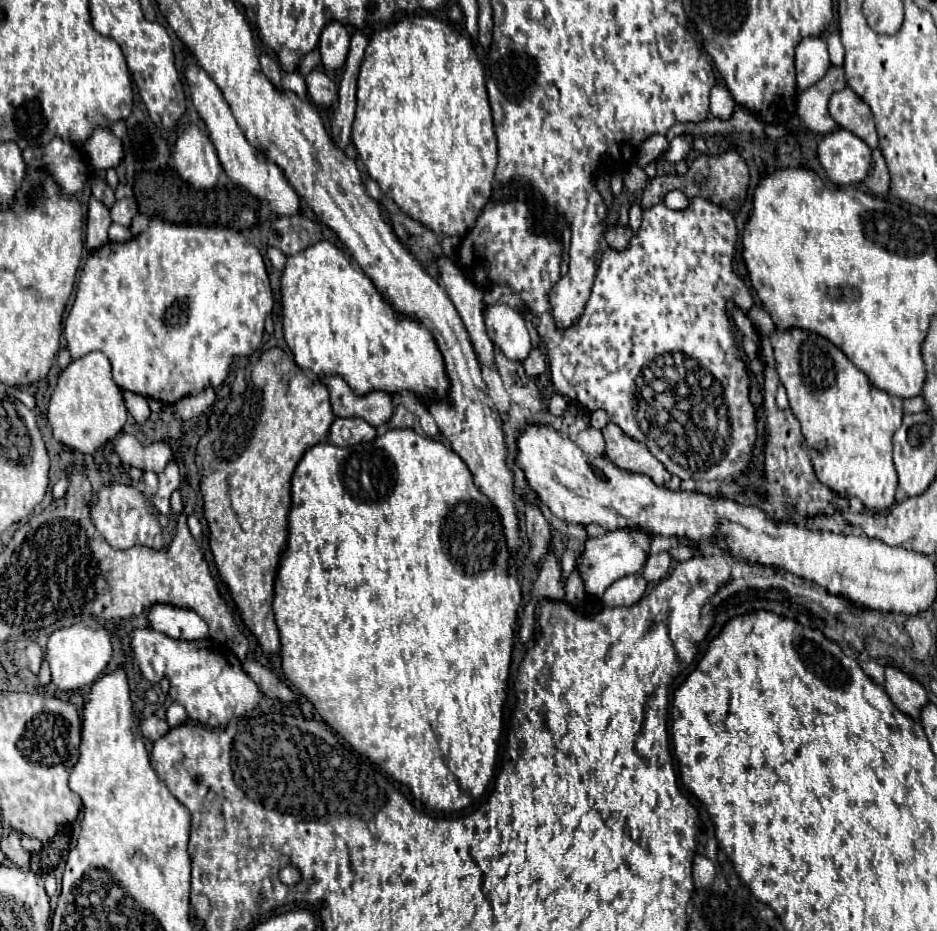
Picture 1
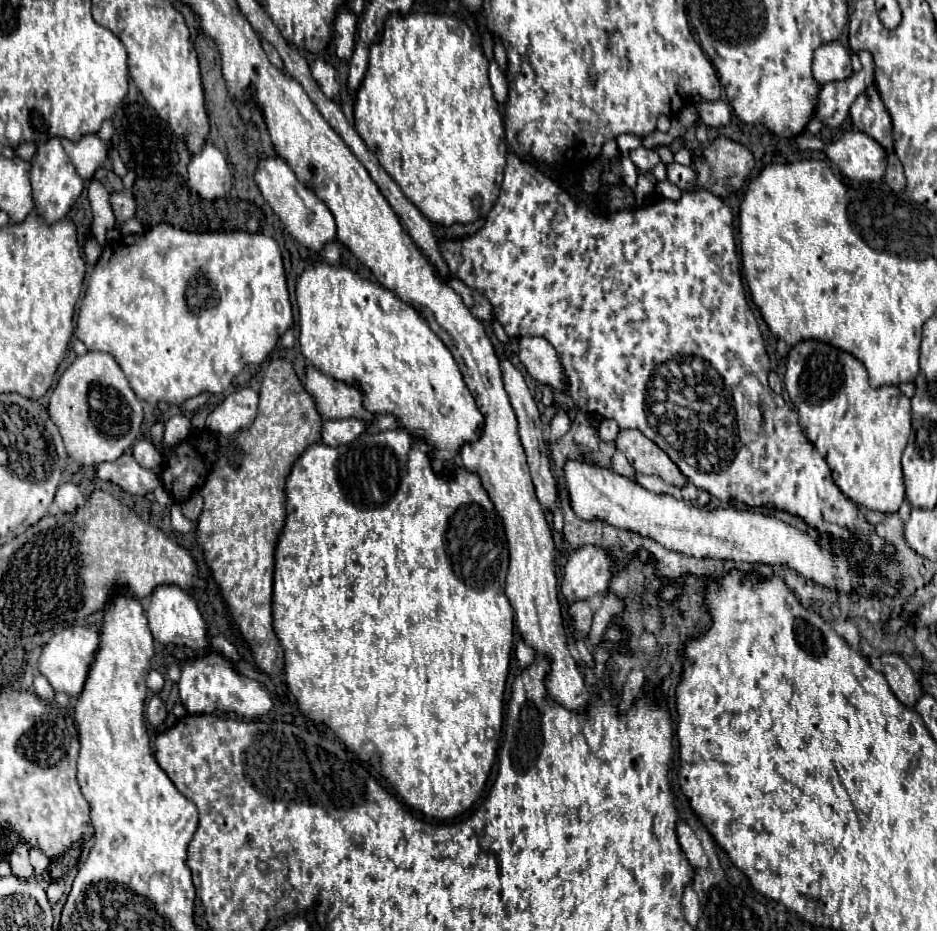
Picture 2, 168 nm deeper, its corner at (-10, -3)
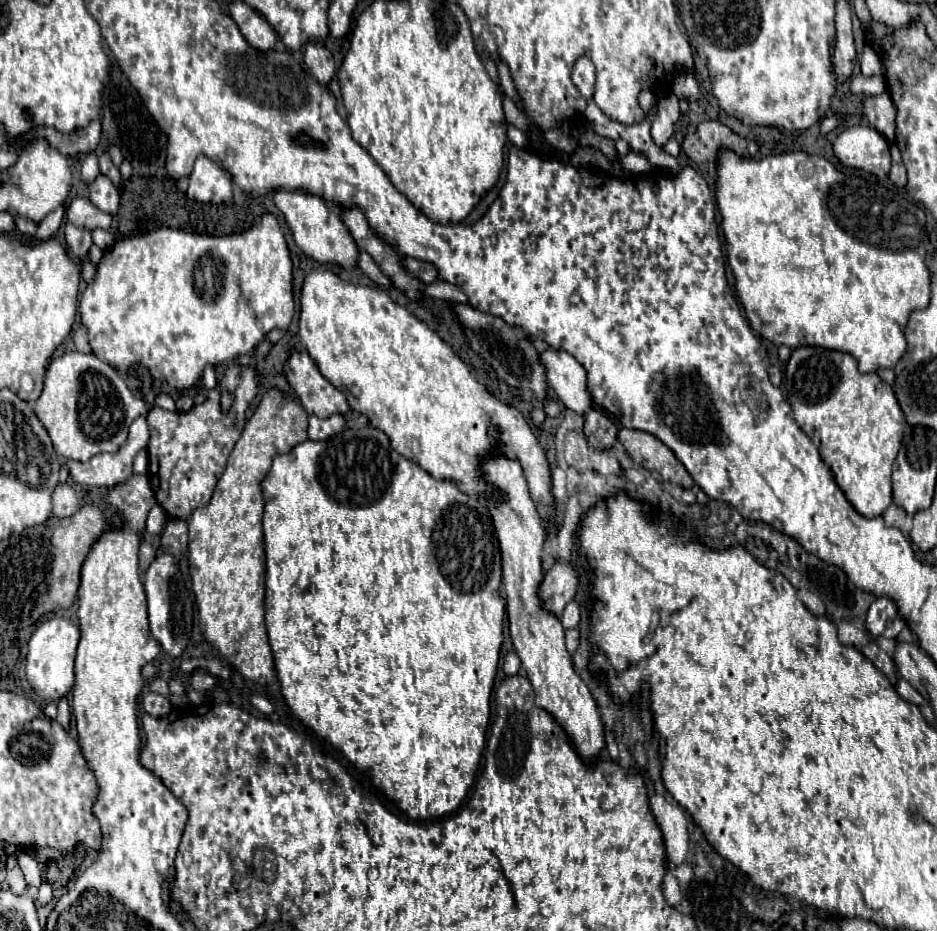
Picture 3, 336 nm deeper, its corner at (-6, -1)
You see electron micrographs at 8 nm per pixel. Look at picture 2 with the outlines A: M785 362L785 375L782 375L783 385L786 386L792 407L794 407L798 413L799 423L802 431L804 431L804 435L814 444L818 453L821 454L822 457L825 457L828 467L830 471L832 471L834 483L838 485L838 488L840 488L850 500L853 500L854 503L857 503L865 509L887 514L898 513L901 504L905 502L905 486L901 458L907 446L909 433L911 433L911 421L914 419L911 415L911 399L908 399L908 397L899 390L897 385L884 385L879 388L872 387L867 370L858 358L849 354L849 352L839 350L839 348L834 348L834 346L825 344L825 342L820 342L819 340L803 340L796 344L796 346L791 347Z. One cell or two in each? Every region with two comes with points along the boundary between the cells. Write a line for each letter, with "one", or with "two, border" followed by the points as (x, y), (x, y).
A: one

